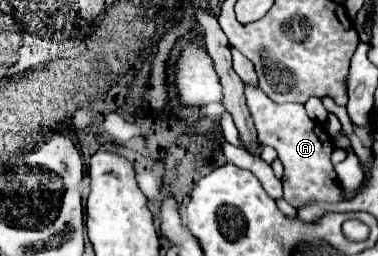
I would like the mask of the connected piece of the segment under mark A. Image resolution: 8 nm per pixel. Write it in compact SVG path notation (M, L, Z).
M244 84L244 94L260 142L272 146L278 152L280 162L284 164L284 176L282 176L284 198L294 208L302 206L310 198L318 198L326 202L344 200L346 194L340 188L336 172L332 170L332 162L330 162L330 154L334 150L332 138L322 126L318 126L312 118L308 118L304 106L296 102L276 104L270 98L266 98L258 86L250 86L250 84Z

